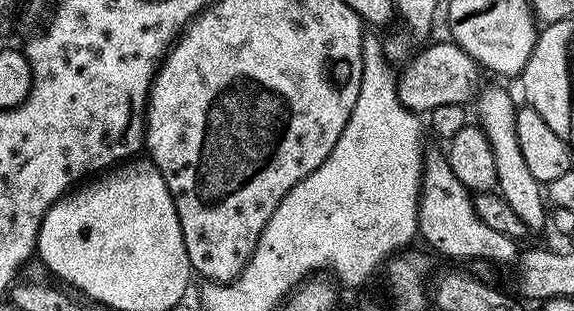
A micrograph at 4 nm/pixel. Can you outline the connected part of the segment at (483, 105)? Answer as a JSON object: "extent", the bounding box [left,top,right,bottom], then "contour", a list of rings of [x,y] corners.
{"extent":[475,86,547,232],"contour":[[[491,86],[478,93],[475,103],[477,102],[477,120],[478,125],[486,137],[489,138],[490,148],[493,150],[494,165],[497,168],[496,183],[500,195],[503,200],[509,202],[509,206],[513,207],[514,213],[521,218],[526,227],[535,232],[535,230],[541,229],[544,224],[547,224],[547,216],[545,220],[545,210],[542,204],[545,204],[545,198],[543,195],[542,185],[534,178],[533,174],[529,171],[529,166],[525,163],[525,158],[522,157],[521,148],[517,143],[516,134],[516,118],[517,104],[514,104],[510,94],[503,88],[497,86]]]}

